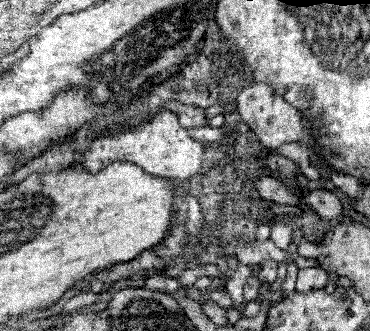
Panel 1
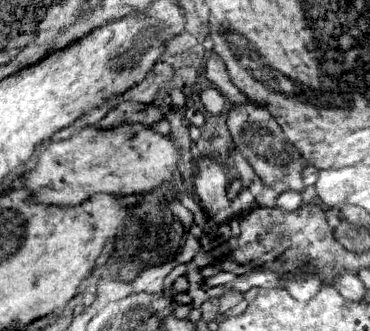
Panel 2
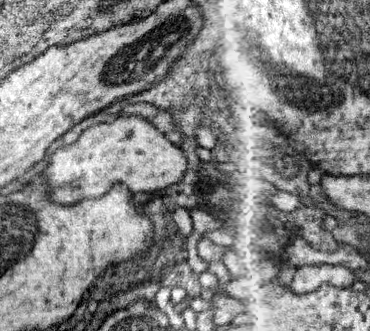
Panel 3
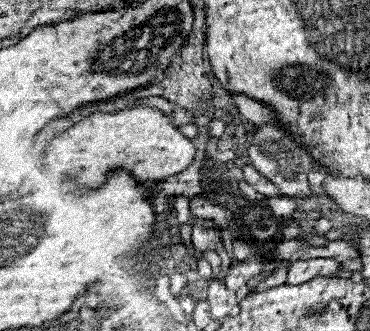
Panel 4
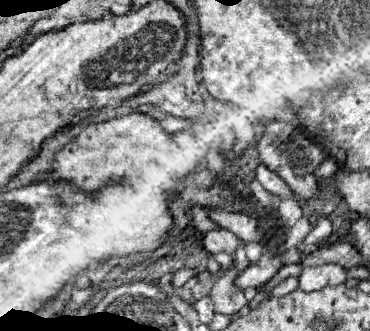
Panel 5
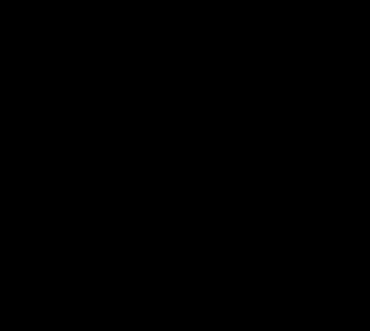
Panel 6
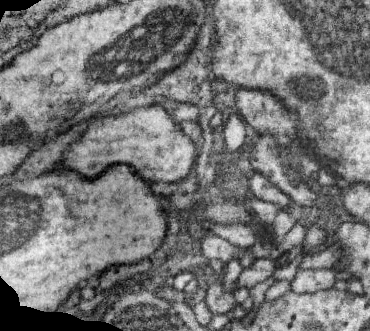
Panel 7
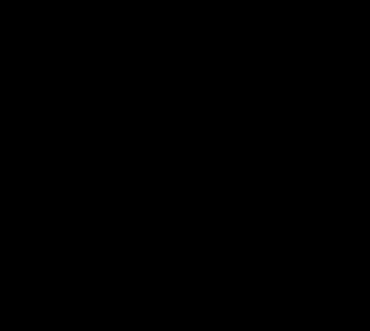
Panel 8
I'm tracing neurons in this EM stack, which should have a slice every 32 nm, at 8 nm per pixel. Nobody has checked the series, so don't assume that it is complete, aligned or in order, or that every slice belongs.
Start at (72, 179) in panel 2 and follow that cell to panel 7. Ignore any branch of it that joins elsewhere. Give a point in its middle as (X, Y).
(148, 139)

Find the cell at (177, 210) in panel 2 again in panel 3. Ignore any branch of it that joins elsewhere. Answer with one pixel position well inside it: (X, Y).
(184, 223)

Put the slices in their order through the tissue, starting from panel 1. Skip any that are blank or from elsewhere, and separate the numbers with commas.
1, 7, 5, 4, 3, 2

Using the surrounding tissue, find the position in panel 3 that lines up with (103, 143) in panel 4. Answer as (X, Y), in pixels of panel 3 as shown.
(102, 150)

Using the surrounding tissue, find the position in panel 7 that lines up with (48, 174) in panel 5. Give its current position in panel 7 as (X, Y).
(53, 168)

